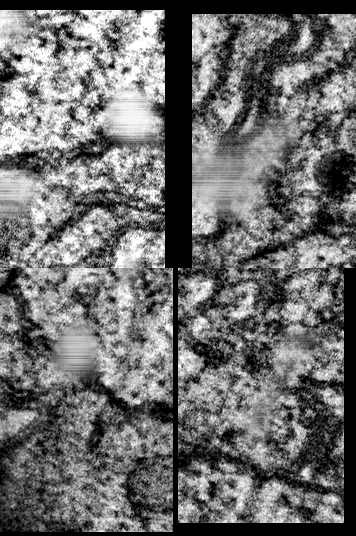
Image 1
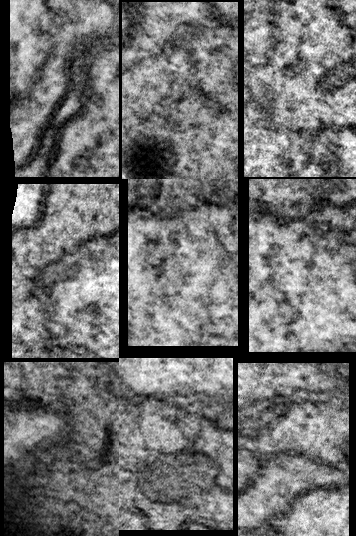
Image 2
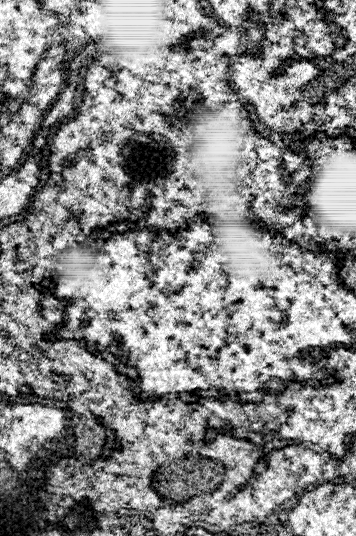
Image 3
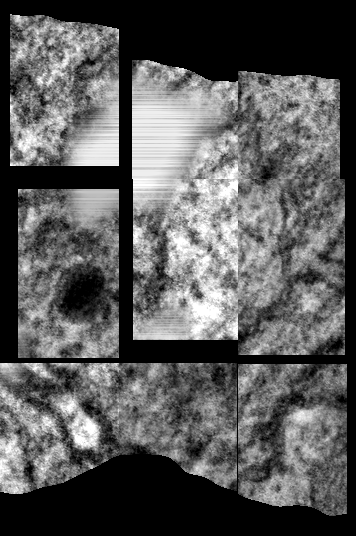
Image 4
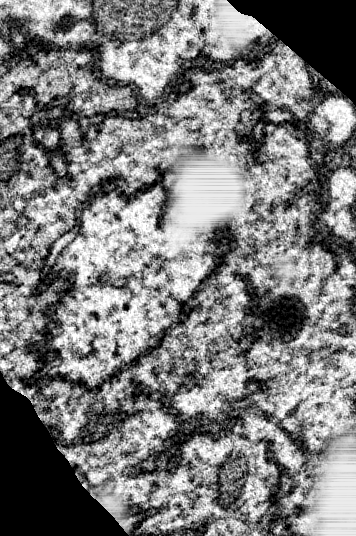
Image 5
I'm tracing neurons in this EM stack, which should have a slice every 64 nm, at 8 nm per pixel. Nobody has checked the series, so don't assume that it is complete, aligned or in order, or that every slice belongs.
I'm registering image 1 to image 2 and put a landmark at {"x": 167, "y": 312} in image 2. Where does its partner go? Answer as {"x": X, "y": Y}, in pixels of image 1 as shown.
{"x": 154, "y": 320}

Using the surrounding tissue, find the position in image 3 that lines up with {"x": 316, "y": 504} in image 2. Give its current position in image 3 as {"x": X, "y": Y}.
{"x": 324, "y": 499}

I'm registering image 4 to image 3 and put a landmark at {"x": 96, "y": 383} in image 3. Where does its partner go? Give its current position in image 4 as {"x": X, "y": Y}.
{"x": 272, "y": 370}

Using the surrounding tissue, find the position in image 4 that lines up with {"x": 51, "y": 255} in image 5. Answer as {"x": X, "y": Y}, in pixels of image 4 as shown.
{"x": 281, "y": 208}

